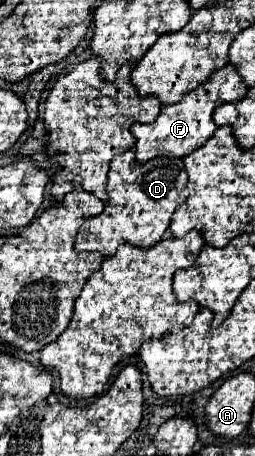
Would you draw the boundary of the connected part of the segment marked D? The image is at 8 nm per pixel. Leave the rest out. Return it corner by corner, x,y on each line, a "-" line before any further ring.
133,150
117,154
111,160
109,182
107,182
109,200
105,210
89,218
75,238
75,250
79,252
99,252
103,258
109,258
117,252
121,244
131,244
137,248
149,248
163,240
169,220
177,206
181,206
187,192
187,172
181,158
155,158
151,162
135,162

